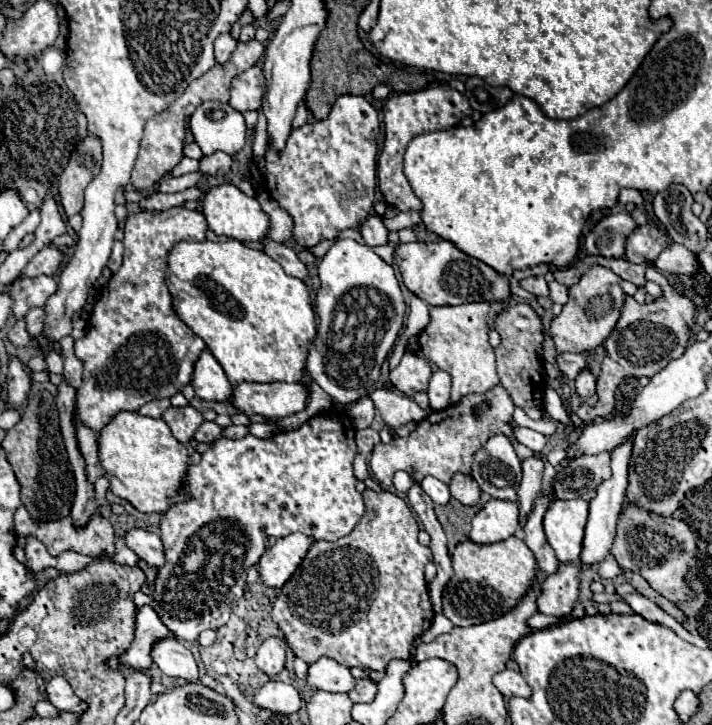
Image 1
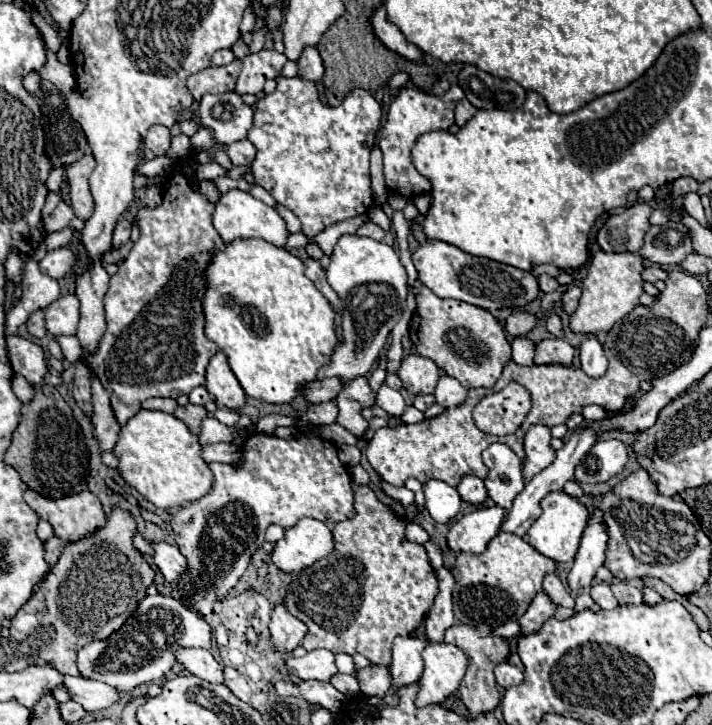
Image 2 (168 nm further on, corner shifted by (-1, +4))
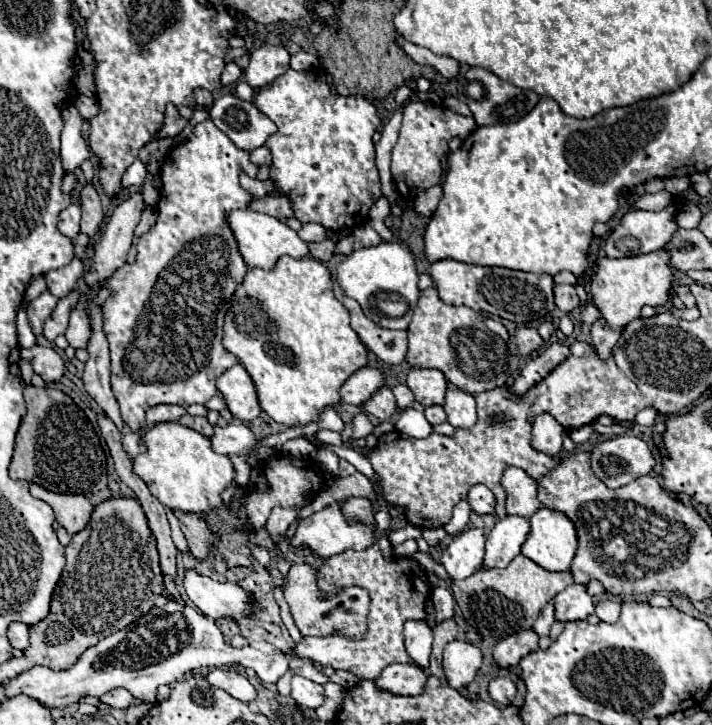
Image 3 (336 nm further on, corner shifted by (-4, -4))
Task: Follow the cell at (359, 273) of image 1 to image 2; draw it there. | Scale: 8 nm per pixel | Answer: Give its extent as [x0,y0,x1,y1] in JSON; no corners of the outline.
[317,234,407,382]

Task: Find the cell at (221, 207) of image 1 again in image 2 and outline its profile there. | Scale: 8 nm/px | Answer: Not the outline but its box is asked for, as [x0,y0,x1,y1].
[213,190,289,246]

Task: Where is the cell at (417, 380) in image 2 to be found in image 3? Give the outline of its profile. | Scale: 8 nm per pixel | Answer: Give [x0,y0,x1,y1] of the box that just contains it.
[408,368,448,406]

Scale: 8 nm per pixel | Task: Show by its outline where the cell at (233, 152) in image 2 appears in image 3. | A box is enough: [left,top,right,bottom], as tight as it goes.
[250,146,272,166]

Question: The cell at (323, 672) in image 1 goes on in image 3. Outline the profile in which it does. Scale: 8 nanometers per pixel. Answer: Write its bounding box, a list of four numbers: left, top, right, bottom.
[6,602,288,708]

